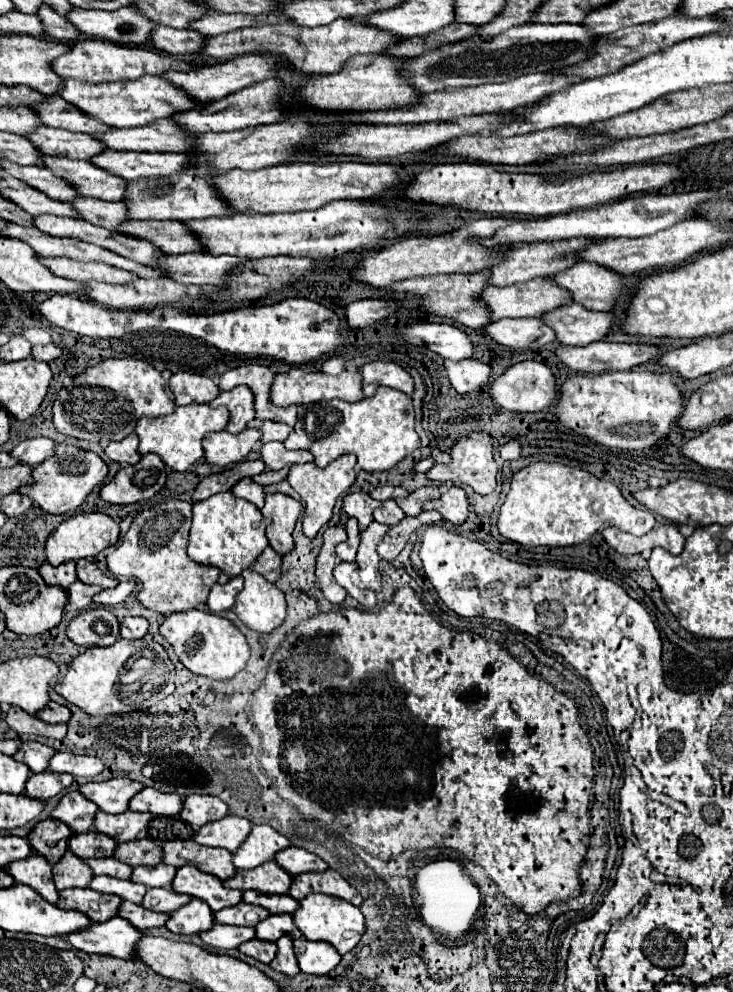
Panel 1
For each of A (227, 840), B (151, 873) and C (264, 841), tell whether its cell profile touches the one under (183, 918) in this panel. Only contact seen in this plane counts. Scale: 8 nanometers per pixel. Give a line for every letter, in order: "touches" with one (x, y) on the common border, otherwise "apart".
A: apart
B: apart
C: apart

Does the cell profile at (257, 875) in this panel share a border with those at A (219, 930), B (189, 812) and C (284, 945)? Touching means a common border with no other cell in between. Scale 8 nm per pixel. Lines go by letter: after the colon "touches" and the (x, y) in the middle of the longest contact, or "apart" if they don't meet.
A: apart
B: apart
C: apart

